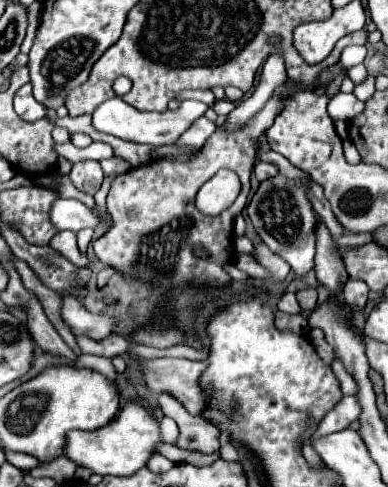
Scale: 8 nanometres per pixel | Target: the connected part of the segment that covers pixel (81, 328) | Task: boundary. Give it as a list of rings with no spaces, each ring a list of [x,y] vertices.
[[[69,293],[61,295],[61,319],[65,321],[65,325],[69,325],[71,333],[75,333],[75,337],[87,335],[95,341],[109,337],[113,333],[113,323],[115,323],[107,315],[89,313],[81,305],[81,301]]]

